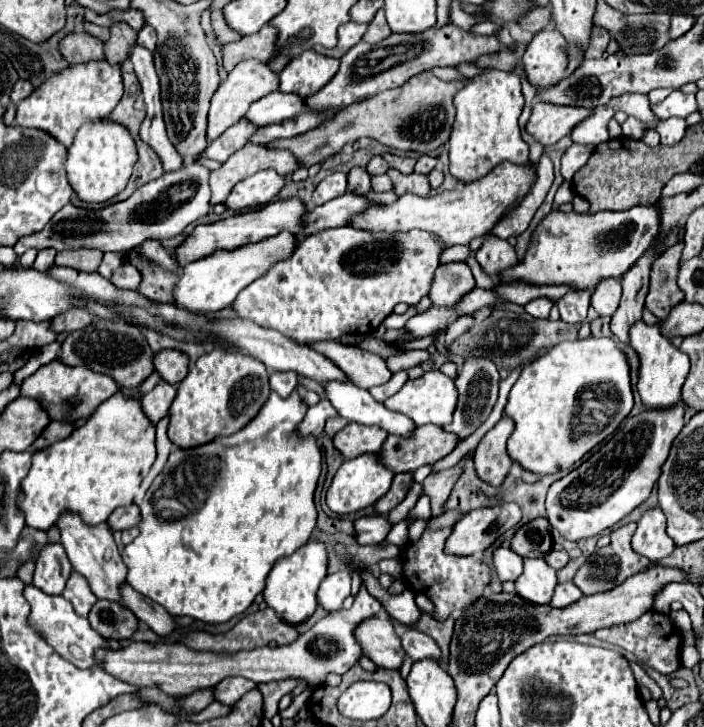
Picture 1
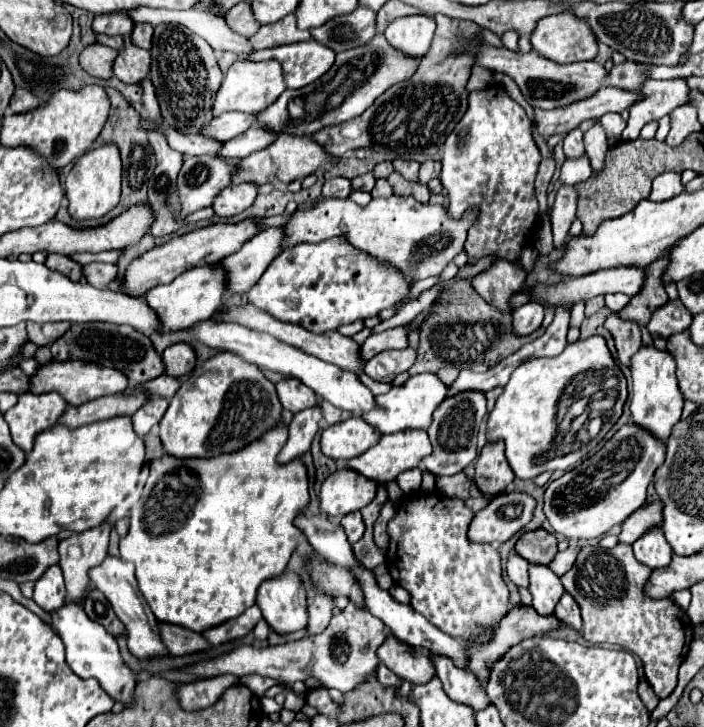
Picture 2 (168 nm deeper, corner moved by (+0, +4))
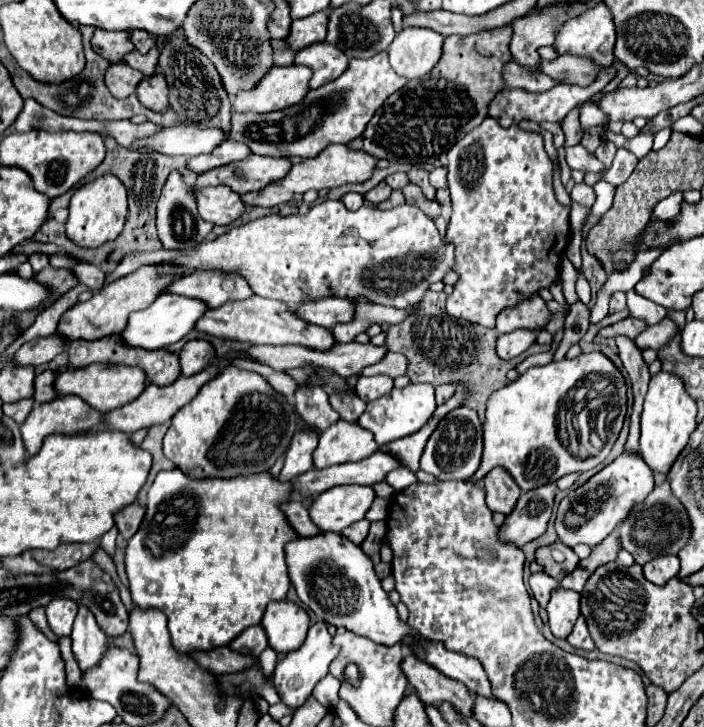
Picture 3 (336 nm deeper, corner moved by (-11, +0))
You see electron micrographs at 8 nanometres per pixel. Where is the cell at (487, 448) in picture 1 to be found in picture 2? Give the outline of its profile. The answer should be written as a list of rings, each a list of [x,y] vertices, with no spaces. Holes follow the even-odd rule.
[[[487,441],[475,461],[477,487],[487,497],[495,497],[503,493],[513,479],[515,479],[513,469],[509,469],[509,463],[505,459],[505,443],[493,441],[493,445],[489,445]]]

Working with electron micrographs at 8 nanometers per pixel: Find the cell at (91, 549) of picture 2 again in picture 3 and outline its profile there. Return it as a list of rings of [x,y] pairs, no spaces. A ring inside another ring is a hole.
[[[80,607],[70,639],[72,639],[72,653],[82,673],[96,667],[108,649],[108,635],[100,631],[96,619],[86,607]]]

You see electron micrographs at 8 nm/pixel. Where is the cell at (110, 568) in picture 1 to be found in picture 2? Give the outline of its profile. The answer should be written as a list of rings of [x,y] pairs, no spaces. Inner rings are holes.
[[[107,555],[103,559],[101,565],[89,569],[89,577],[91,583],[109,599],[113,611],[117,613],[117,617],[121,619],[121,623],[127,629],[127,645],[129,651],[139,657],[139,659],[149,659],[155,655],[167,655],[165,645],[159,639],[159,629],[157,629],[157,619],[153,617],[153,611],[149,609],[149,605],[145,603],[141,591],[137,589],[137,581],[135,581],[135,569],[133,565],[129,565],[127,561],[121,561],[115,555]]]

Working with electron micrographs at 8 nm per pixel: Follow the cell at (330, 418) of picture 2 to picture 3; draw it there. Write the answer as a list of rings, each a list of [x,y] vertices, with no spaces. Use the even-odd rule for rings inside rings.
[[[334,393],[330,395],[330,405],[340,413],[344,421],[350,423],[356,423],[366,409],[366,401],[362,401],[356,393]]]

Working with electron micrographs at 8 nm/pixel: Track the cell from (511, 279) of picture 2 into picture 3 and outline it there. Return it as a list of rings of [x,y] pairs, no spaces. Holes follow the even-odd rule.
[[[534,295],[514,309],[504,309],[496,319],[498,333],[512,333],[516,329],[536,329],[542,331],[552,319],[552,311],[546,307],[542,297]]]

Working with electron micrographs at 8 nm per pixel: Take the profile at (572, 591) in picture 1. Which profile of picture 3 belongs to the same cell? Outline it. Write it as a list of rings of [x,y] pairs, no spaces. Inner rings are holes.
[[[580,617],[580,619],[576,621],[574,631],[572,631],[570,637],[568,637],[568,643],[570,643],[572,647],[584,649],[584,651],[592,651],[592,649],[594,649],[594,641],[592,641],[592,637],[590,637],[590,633],[588,633],[588,627],[586,627],[584,617]]]

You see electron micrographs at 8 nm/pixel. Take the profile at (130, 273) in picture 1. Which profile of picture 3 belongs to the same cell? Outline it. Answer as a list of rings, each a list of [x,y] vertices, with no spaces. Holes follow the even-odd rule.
[[[78,263],[76,267],[72,267],[72,271],[76,273],[78,283],[90,289],[100,289],[104,285],[104,271],[92,263]]]

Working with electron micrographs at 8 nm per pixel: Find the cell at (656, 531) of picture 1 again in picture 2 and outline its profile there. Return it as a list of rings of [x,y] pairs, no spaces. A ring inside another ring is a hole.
[[[659,525],[651,529],[649,533],[643,533],[643,537],[633,543],[633,551],[635,551],[637,561],[645,563],[651,569],[669,565],[673,557],[673,549],[669,549],[669,543],[665,541]]]

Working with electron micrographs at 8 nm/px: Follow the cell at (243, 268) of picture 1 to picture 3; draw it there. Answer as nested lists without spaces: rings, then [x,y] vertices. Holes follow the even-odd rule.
[[[160,295],[156,297],[156,301],[152,301],[152,305],[148,305],[142,311],[136,311],[130,315],[126,329],[118,335],[120,341],[124,345],[132,345],[138,349],[162,349],[170,343],[176,343],[178,339],[182,339],[188,331],[194,329],[196,321],[208,311],[208,307],[202,301],[190,299],[190,297],[182,297],[182,295]]]

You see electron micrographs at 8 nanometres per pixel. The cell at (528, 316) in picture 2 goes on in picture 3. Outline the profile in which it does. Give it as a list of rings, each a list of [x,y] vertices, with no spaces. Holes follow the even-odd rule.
[[[512,331],[506,335],[498,335],[496,339],[496,353],[502,359],[512,359],[524,353],[534,341],[536,341],[536,331]]]

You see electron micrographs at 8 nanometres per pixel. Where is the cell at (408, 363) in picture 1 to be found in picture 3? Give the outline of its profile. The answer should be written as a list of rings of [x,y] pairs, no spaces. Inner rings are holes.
[[[386,353],[382,361],[378,361],[376,365],[368,365],[368,369],[362,369],[362,375],[390,375],[392,379],[398,375],[406,373],[406,357],[402,357],[400,353]]]

